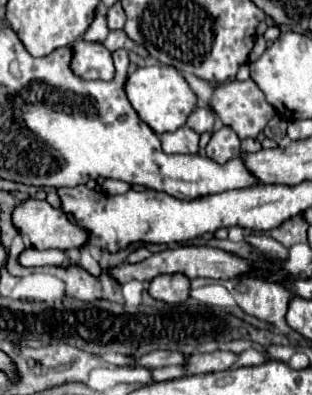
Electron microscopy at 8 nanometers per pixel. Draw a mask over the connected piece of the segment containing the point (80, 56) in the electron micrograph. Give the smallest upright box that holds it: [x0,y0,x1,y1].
[71,43,113,79]

